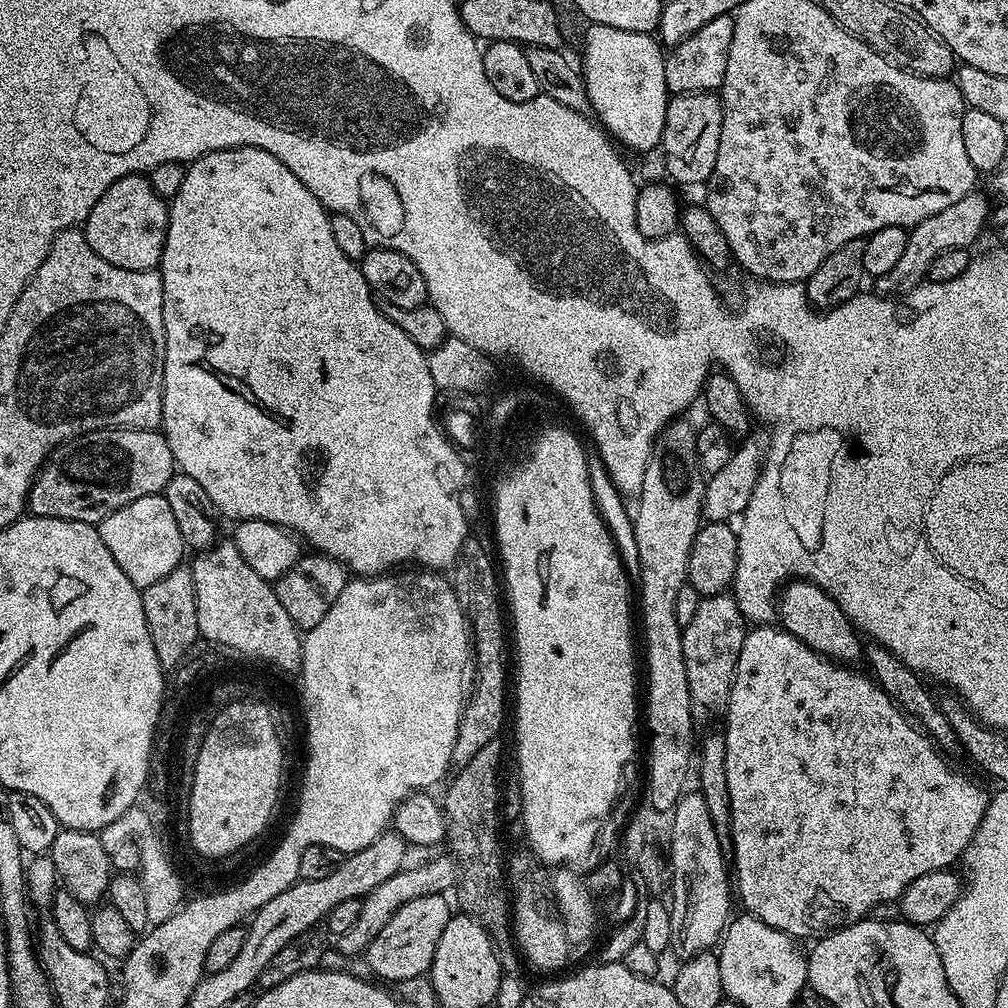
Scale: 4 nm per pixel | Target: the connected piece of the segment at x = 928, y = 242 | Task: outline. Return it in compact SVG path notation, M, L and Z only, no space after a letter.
M973 190L968 192L965 198L954 202L954 205L913 225L908 234L905 253L898 258L898 263L893 270L877 277L875 289L883 295L890 296L903 294L916 288L927 279L935 257L946 250L973 247L972 244L981 234L985 224L987 226L989 223L991 213L992 205L990 206L987 198L980 193L980 190Z

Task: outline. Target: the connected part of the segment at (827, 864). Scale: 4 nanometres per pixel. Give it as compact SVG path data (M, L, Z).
M756 626L756 628L745 635L742 642L742 650L738 654L738 666L736 667L736 677L732 679L732 689L728 695L728 707L726 709L726 717L728 716L728 725L722 728L724 733L724 741L726 742L726 782L730 786L730 810L732 811L732 841L734 842L734 854L730 857L731 867L734 869L734 892L744 903L743 911L749 916L756 916L762 922L766 922L766 926L774 926L774 930L785 932L786 935L793 938L801 938L800 936L812 936L817 934L827 934L835 932L837 928L848 928L852 924L856 924L860 920L865 919L875 910L879 904L888 904L899 901L900 896L910 886L910 882L914 882L918 878L922 878L922 874L927 872L936 872L939 868L951 869L952 863L959 861L963 857L964 852L968 849L968 843L976 837L976 831L980 829L980 823L988 814L988 806L990 803L990 792L987 792L982 785L976 780L971 780L968 776L963 776L960 772L955 772L942 755L941 749L933 744L929 738L913 721L901 712L900 708L891 697L884 693L883 688L876 683L871 675L863 676L860 672L855 672L855 667L845 666L843 663L830 660L826 656L819 656L818 653L810 646L806 646L798 638L794 638L794 634L790 634L783 626Z

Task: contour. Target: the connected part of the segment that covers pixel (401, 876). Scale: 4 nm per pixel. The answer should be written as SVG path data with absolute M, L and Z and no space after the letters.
M443 855L436 856L433 860L418 865L417 868L405 866L400 869L398 874L394 874L394 878L386 878L386 882L374 886L374 890L370 890L368 895L363 897L362 910L358 913L357 920L346 929L346 934L335 937L336 951L347 956L364 956L370 942L374 942L374 938L378 938L378 934L382 934L382 926L386 926L386 922L390 922L390 918L403 904L414 898L447 893L449 891L447 888L455 889L458 884L456 861L451 855Z

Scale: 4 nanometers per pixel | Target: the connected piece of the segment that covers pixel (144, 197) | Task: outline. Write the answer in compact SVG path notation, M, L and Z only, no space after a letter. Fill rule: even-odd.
M147 175L123 176L94 202L94 210L90 210L88 219L82 225L82 231L90 242L94 254L106 258L114 266L122 266L122 270L142 270L150 272L159 269L162 250L168 233L169 205L152 189Z

